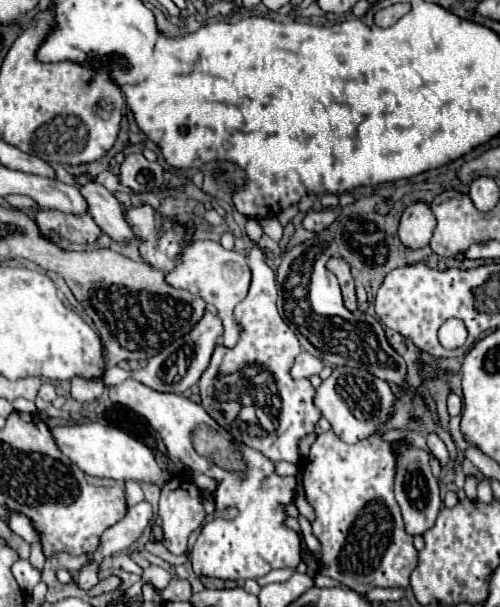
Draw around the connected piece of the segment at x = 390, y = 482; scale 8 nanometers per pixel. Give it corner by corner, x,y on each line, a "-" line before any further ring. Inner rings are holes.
334,431
320,433
310,447
308,465
302,473
302,487
306,501
316,511
312,533
322,543
320,573
342,581
354,591
370,591
374,587
408,587
410,573
418,563
418,551
412,545
412,537
404,531
400,507
394,499
394,443
384,441
382,435
372,435
354,445
344,443

